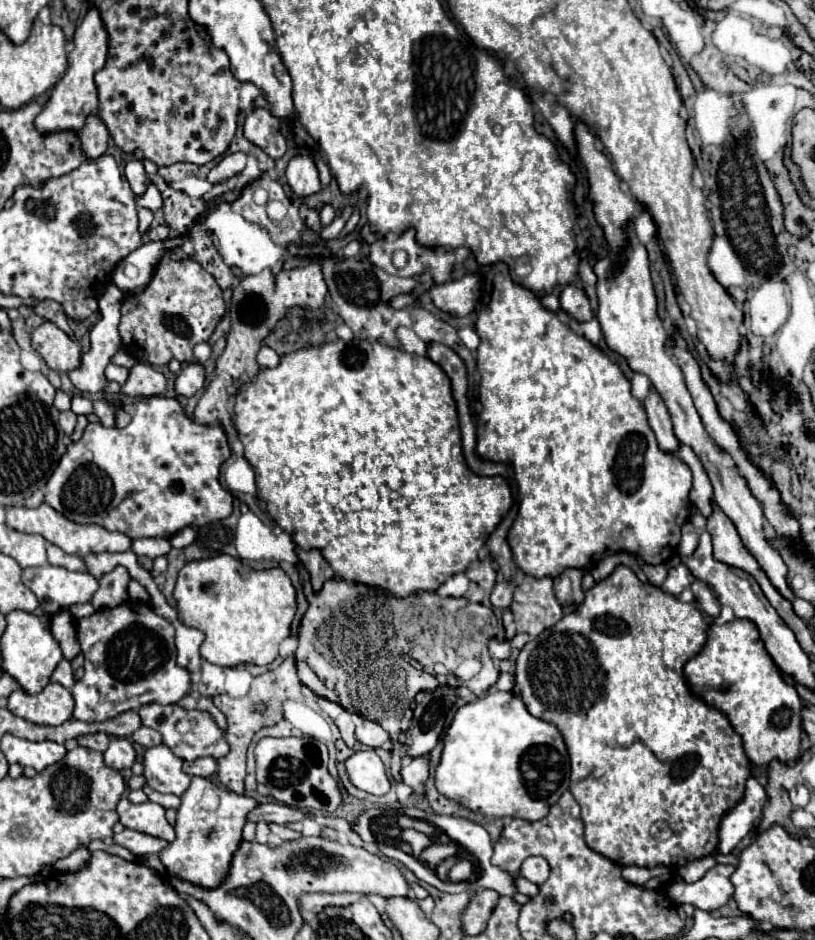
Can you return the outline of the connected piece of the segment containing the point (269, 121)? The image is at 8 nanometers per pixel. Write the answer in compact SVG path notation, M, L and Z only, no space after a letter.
M256 108L250 118L246 118L244 136L274 160L282 158L286 152L286 138L280 132L280 118L276 118L268 108Z

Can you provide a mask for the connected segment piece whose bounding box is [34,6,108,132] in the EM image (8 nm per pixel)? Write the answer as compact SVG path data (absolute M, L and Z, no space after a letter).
M90 6L86 16L82 18L82 24L76 28L74 50L68 54L68 70L62 76L62 80L54 86L44 110L36 116L34 124L40 132L58 132L64 128L80 130L84 126L86 116L98 110L98 90L94 74L104 66L106 56L108 56L108 32L98 8Z

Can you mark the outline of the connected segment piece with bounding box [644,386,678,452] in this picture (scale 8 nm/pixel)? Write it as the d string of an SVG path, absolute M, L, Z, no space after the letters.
M650 386L650 392L648 392L646 400L644 400L644 408L646 408L646 414L648 414L650 428L652 428L654 434L656 434L658 446L660 446L664 452L674 452L674 450L678 448L678 438L674 436L668 408L666 408L664 400L660 398L660 394L656 392L654 386Z

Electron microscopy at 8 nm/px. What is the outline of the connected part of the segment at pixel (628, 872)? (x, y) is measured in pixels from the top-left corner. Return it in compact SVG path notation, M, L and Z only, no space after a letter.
M624 866L622 868L622 876L630 882L630 884L642 884L642 869L640 866Z

